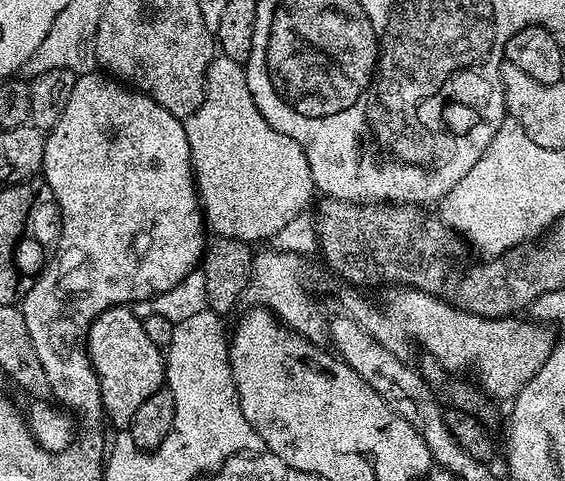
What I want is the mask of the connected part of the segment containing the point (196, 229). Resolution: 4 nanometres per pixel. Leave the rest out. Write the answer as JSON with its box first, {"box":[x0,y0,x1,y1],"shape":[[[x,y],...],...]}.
{"box":[19,71,206,456],"shape":[[[94,71],[77,75],[74,90],[70,93],[70,99],[66,101],[66,111],[62,114],[62,118],[58,118],[58,126],[54,126],[47,133],[44,142],[42,179],[50,186],[56,204],[60,208],[60,223],[62,225],[60,243],[55,249],[54,255],[47,261],[43,271],[31,281],[19,309],[26,318],[26,330],[32,333],[34,350],[38,354],[38,362],[42,362],[42,370],[46,370],[46,378],[52,387],[52,396],[57,401],[64,400],[63,407],[78,421],[78,435],[64,452],[67,456],[92,456],[92,452],[96,452],[96,444],[106,444],[106,434],[103,432],[106,417],[104,403],[100,397],[100,379],[92,369],[92,360],[88,357],[86,343],[88,328],[92,325],[92,320],[98,318],[98,314],[111,308],[131,306],[140,300],[152,300],[156,296],[174,290],[183,279],[186,279],[198,268],[204,255],[206,225],[200,201],[196,195],[196,181],[192,174],[192,159],[190,158],[190,142],[186,142],[183,119],[170,114],[170,110],[158,106],[158,102],[154,102],[143,92],[137,92],[107,74]]]}

